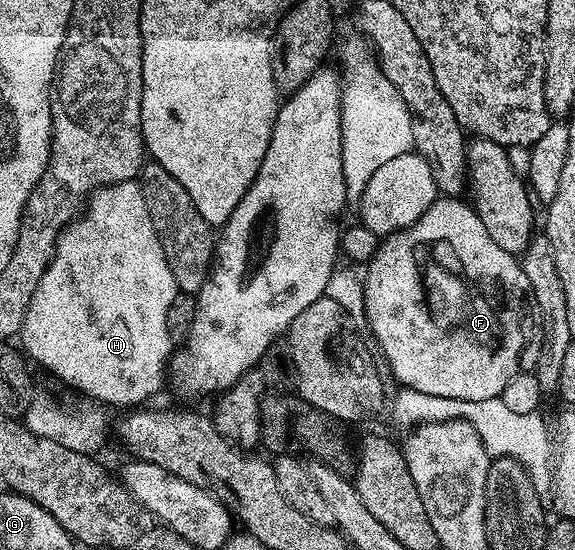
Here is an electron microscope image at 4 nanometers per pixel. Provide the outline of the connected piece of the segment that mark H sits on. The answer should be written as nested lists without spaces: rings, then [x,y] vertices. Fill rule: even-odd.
[[[131,180],[101,186],[58,237],[54,258],[44,276],[40,276],[40,284],[36,284],[36,292],[32,292],[28,312],[22,321],[21,349],[31,363],[39,362],[60,381],[87,394],[90,397],[87,399],[107,407],[137,407],[145,403],[142,402],[145,398],[152,397],[162,382],[164,386],[172,357],[172,343],[166,327],[168,304],[172,304],[179,292],[172,268],[168,268],[168,260],[164,260],[164,248],[160,236],[156,236],[152,216],[148,216],[141,185]]]

